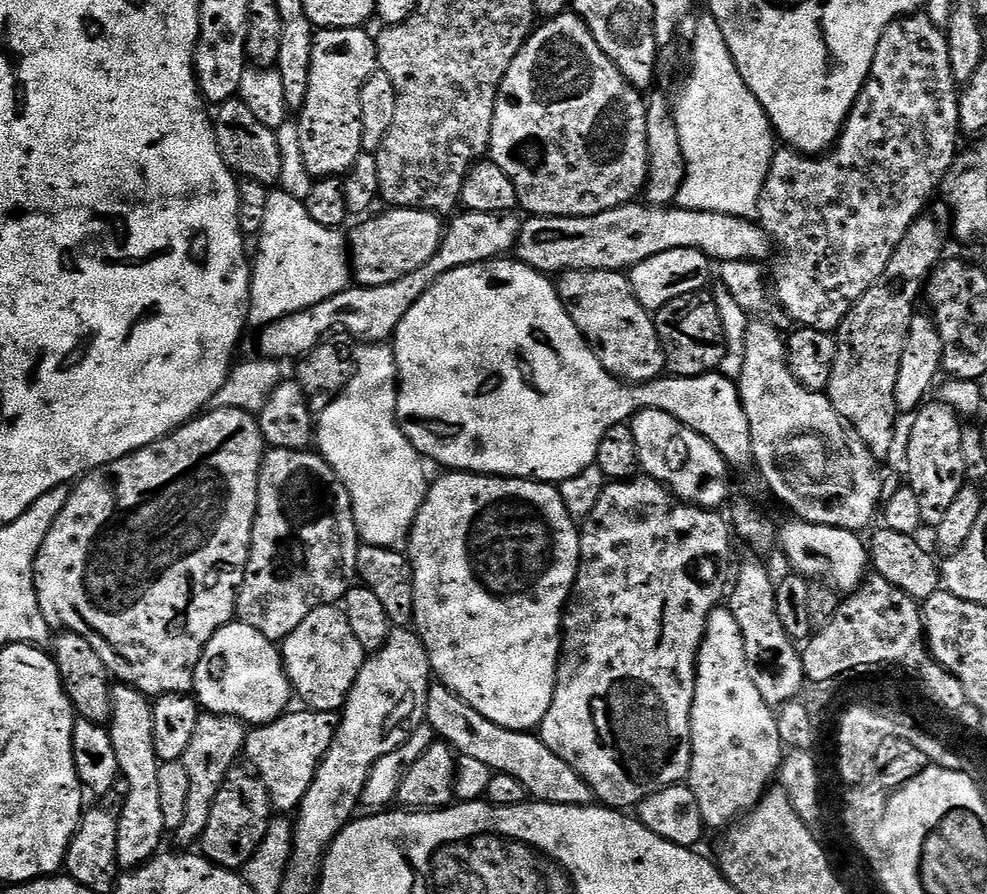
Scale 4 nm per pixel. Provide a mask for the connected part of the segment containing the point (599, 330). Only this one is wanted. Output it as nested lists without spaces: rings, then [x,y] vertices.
[[[566,271],[559,275],[556,292],[564,303],[565,310],[570,314],[574,326],[582,334],[588,347],[602,362],[602,366],[626,384],[645,384],[651,380],[657,380],[665,371],[664,351],[660,345],[660,339],[656,333],[656,322],[653,313],[647,312],[634,298],[631,279],[621,272],[614,271]]]

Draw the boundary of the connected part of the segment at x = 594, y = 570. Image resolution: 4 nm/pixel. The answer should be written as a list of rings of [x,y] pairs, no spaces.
[[[633,478],[630,480],[622,480],[619,482],[605,483],[602,494],[598,498],[598,506],[594,506],[592,513],[583,521],[582,531],[580,534],[580,565],[576,571],[576,580],[572,583],[572,594],[568,597],[568,602],[562,617],[562,639],[560,642],[560,665],[556,667],[556,689],[554,690],[554,698],[550,710],[546,714],[546,718],[542,718],[538,729],[540,740],[554,754],[558,754],[558,758],[562,758],[562,762],[566,762],[578,775],[592,787],[593,797],[601,805],[607,806],[613,810],[632,810],[637,804],[642,802],[642,798],[646,798],[650,794],[654,794],[658,790],[662,790],[671,784],[679,784],[687,781],[688,771],[692,769],[692,740],[690,738],[690,718],[692,717],[692,703],[694,702],[694,690],[696,689],[696,659],[698,658],[698,650],[700,643],[704,637],[706,630],[706,622],[710,618],[710,614],[721,603],[722,597],[726,592],[726,584],[724,588],[724,580],[720,575],[724,572],[724,563],[728,560],[728,547],[734,541],[733,533],[730,531],[730,524],[720,517],[719,511],[710,508],[695,508],[693,504],[686,504],[683,500],[677,500],[663,484],[651,478]]]

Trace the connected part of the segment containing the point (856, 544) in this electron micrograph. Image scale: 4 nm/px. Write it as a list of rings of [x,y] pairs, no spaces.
[[[799,518],[789,521],[785,528],[779,529],[778,544],[784,547],[784,556],[792,563],[793,573],[812,582],[829,584],[841,594],[851,594],[864,583],[870,568],[870,552],[857,533],[834,526],[805,524]]]

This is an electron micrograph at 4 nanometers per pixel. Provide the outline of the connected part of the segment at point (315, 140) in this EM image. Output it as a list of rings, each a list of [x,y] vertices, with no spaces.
[[[321,28],[313,35],[308,89],[296,124],[300,160],[312,178],[343,177],[360,157],[360,91],[378,68],[376,41],[366,33],[364,28]]]

